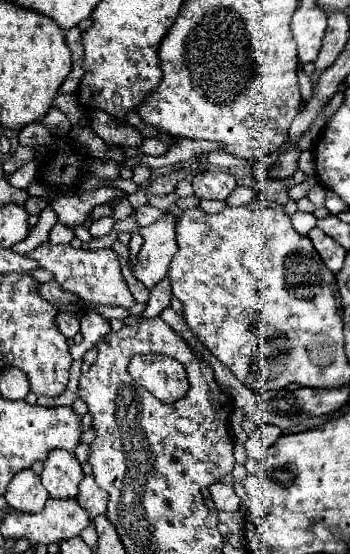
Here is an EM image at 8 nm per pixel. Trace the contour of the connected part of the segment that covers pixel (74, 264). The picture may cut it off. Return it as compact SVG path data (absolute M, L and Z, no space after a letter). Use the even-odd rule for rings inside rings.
M46 242L26 256L38 260L40 268L50 270L64 290L78 294L82 300L98 302L98 304L116 304L116 306L124 306L126 310L134 304L134 298L120 274L120 262L118 262L118 254L114 250L92 252L92 250L84 250L84 248L76 250L70 244L56 246L56 244Z

